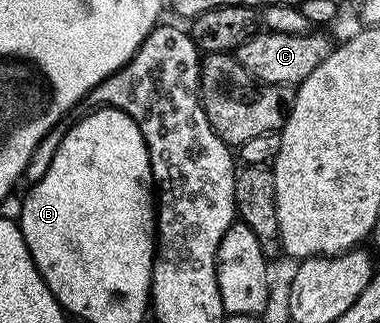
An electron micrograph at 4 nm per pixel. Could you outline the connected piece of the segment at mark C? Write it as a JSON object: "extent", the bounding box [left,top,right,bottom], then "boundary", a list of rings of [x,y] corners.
{"extent":[234,30,334,86],"boundary":[[[309,30],[298,34],[282,34],[281,32],[257,31],[234,55],[240,67],[257,81],[285,86],[299,86],[306,77],[332,53],[334,40],[327,36],[324,30]]]}

